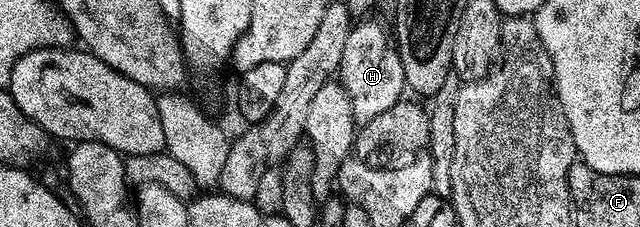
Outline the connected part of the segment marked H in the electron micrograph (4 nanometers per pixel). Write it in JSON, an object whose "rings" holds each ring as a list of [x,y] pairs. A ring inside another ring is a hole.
{"rings":[[[374,17],[355,22],[349,31],[337,70],[338,81],[346,90],[352,105],[355,124],[366,124],[390,106],[401,102],[405,94],[405,73],[392,40],[391,32]]]}

